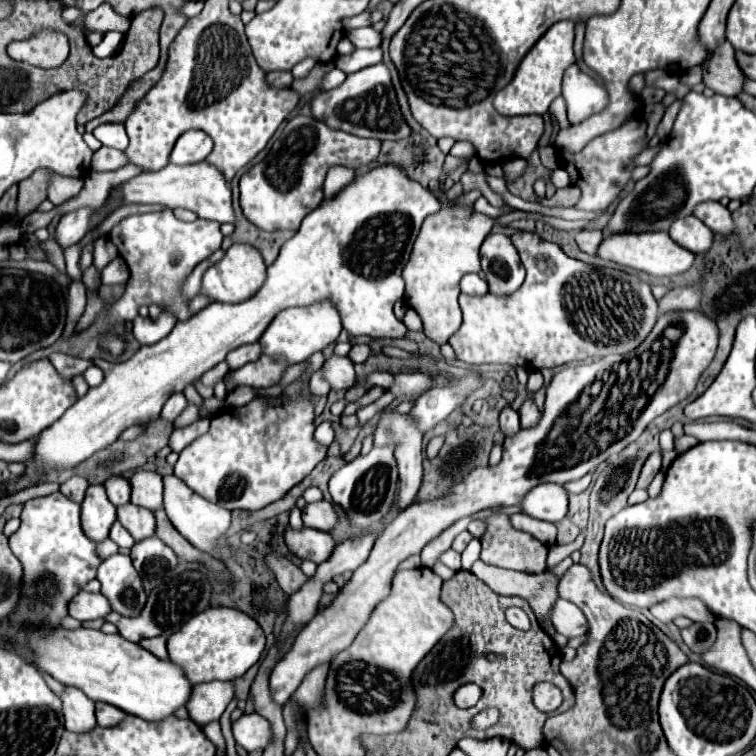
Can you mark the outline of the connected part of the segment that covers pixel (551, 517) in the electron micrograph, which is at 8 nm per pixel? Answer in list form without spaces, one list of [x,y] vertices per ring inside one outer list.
[[[545,482],[531,488],[519,506],[521,512],[531,518],[557,524],[567,514],[567,492],[559,484]]]

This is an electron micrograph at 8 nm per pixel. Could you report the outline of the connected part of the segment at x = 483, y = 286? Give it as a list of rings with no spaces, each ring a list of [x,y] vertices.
[[[465,274],[461,278],[461,292],[463,294],[475,294],[475,296],[481,296],[481,294],[487,294],[487,282],[483,278],[479,278],[477,274]]]

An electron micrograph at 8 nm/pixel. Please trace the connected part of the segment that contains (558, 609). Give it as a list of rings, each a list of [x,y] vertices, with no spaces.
[[[561,598],[557,600],[551,620],[553,620],[555,630],[567,638],[587,634],[587,618],[583,616],[579,606],[575,606],[567,600],[561,600]]]

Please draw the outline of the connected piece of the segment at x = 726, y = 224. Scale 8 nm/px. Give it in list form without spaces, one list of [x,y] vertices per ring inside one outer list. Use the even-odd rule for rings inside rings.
[[[719,202],[699,204],[693,214],[703,224],[707,224],[713,232],[721,232],[721,234],[733,234],[735,232],[735,222],[733,222],[733,216],[731,216],[729,208],[721,206]]]

